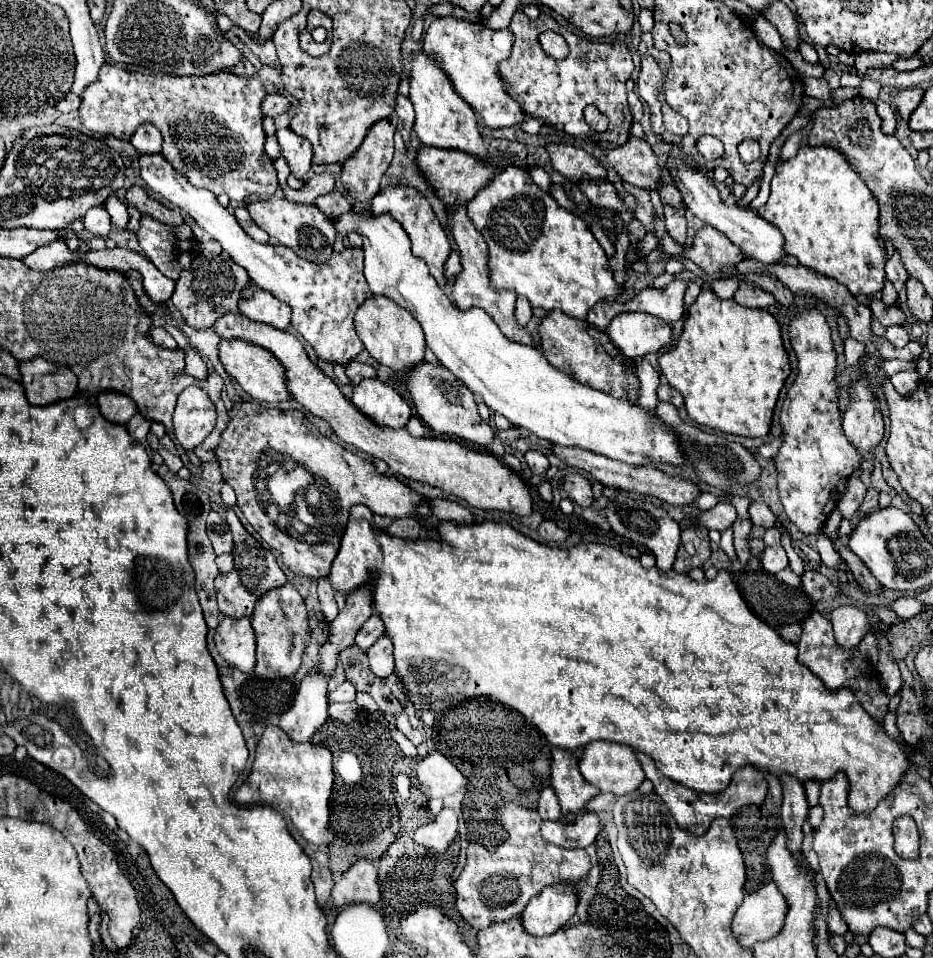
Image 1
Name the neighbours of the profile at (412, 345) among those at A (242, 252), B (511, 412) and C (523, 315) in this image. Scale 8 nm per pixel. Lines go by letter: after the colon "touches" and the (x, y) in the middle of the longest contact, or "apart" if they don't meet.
A: touches (354, 324)
B: touches (405, 310)
C: apart

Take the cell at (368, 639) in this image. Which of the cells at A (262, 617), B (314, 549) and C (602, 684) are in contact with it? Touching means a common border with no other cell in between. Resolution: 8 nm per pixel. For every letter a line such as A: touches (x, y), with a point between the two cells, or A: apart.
A: apart
B: apart
C: touches (381, 619)

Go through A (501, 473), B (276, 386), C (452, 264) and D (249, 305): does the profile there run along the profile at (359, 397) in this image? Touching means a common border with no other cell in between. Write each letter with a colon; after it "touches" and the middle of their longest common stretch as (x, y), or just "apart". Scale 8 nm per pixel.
A: touches (371, 419)
B: apart
C: apart
D: apart

